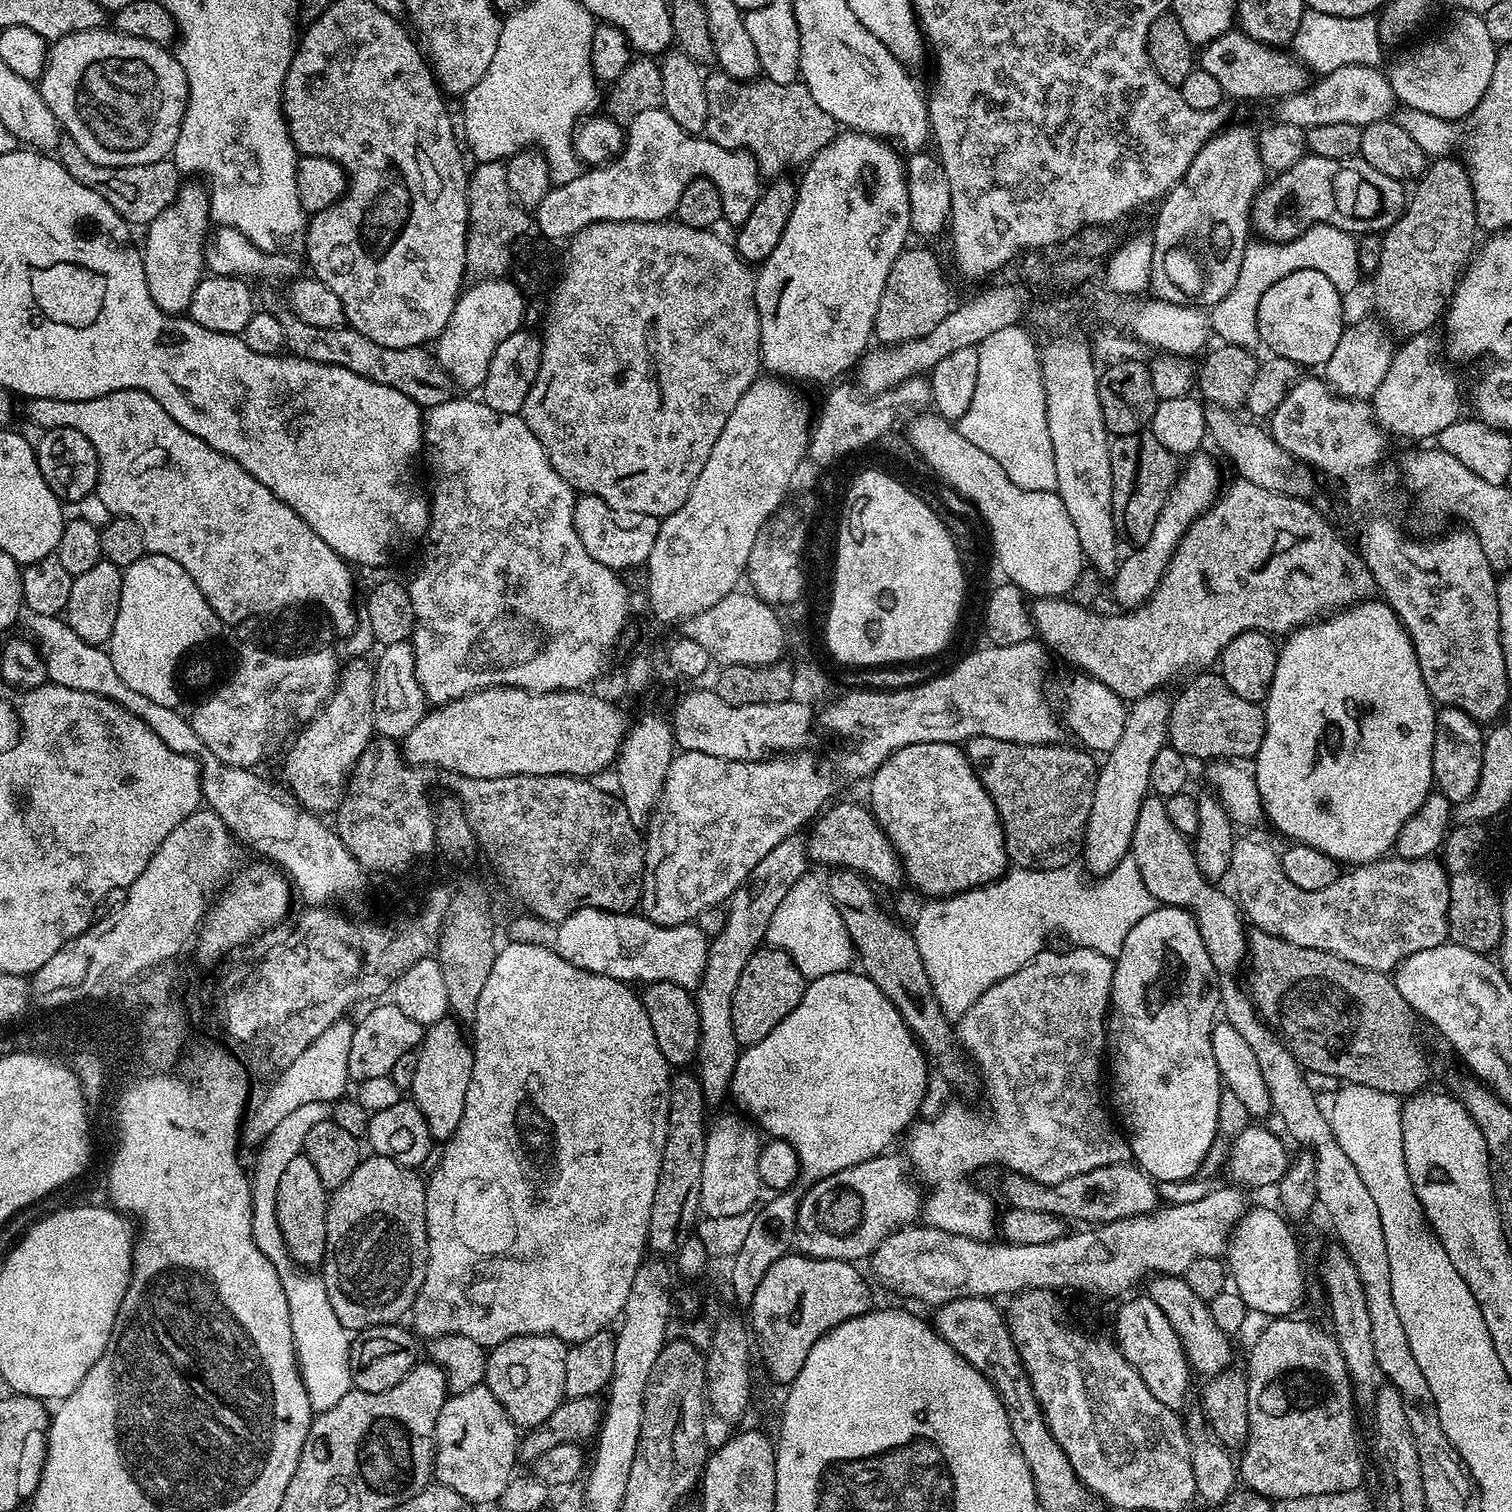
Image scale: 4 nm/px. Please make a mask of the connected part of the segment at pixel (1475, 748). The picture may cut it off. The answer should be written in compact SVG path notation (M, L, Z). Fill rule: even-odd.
M1441 707L1436 713L1436 737L1432 751L1432 779L1438 791L1459 806L1474 794L1482 774L1482 750L1485 729L1470 714L1461 708Z

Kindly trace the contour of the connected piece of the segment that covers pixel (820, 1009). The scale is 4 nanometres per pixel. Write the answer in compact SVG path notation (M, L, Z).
M849 970L807 981L798 1006L794 1006L794 1010L790 1010L790 1014L786 1014L786 1018L782 1018L782 1022L778 1022L778 1026L774 1026L774 1030L770 1030L770 1034L762 1038L762 1042L747 1045L739 1053L730 1092L732 1096L736 1095L737 1102L753 1116L751 1119L765 1133L769 1132L769 1137L785 1140L790 1142L790 1146L794 1146L800 1156L800 1180L808 1180L807 1183L813 1185L830 1174L838 1174L838 1170L846 1170L850 1166L858 1166L874 1159L885 1150L891 1149L888 1147L895 1142L896 1136L903 1137L907 1133L913 1121L921 1115L920 1107L923 1106L924 1095L928 1092L928 1068L930 1072L930 1064L921 1045L911 1030L904 1025L904 1019L900 1017L890 998L886 998L886 994L882 994L882 990L878 990L878 986L874 986L872 979L865 976L863 971Z

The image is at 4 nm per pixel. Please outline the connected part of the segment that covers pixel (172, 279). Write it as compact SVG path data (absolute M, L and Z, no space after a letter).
M184 182L179 185L172 205L162 210L158 218L146 226L148 237L142 247L146 286L150 290L150 298L166 313L187 313L190 294L205 275L204 245L209 231L208 220L210 209L207 193L201 187L199 189L194 184Z

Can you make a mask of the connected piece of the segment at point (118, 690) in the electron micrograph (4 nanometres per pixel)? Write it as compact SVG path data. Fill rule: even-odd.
M33 613L27 618L29 619L28 626L35 634L33 637L41 653L45 673L53 683L114 701L128 713L146 722L158 734L158 738L162 739L163 744L175 753L182 753L184 756L193 758L205 755L204 743L194 734L191 721L185 717L183 719L176 708L161 706L158 702L143 697L136 690L130 690L126 682L119 677L113 660L103 647L90 644L80 638L61 617Z

